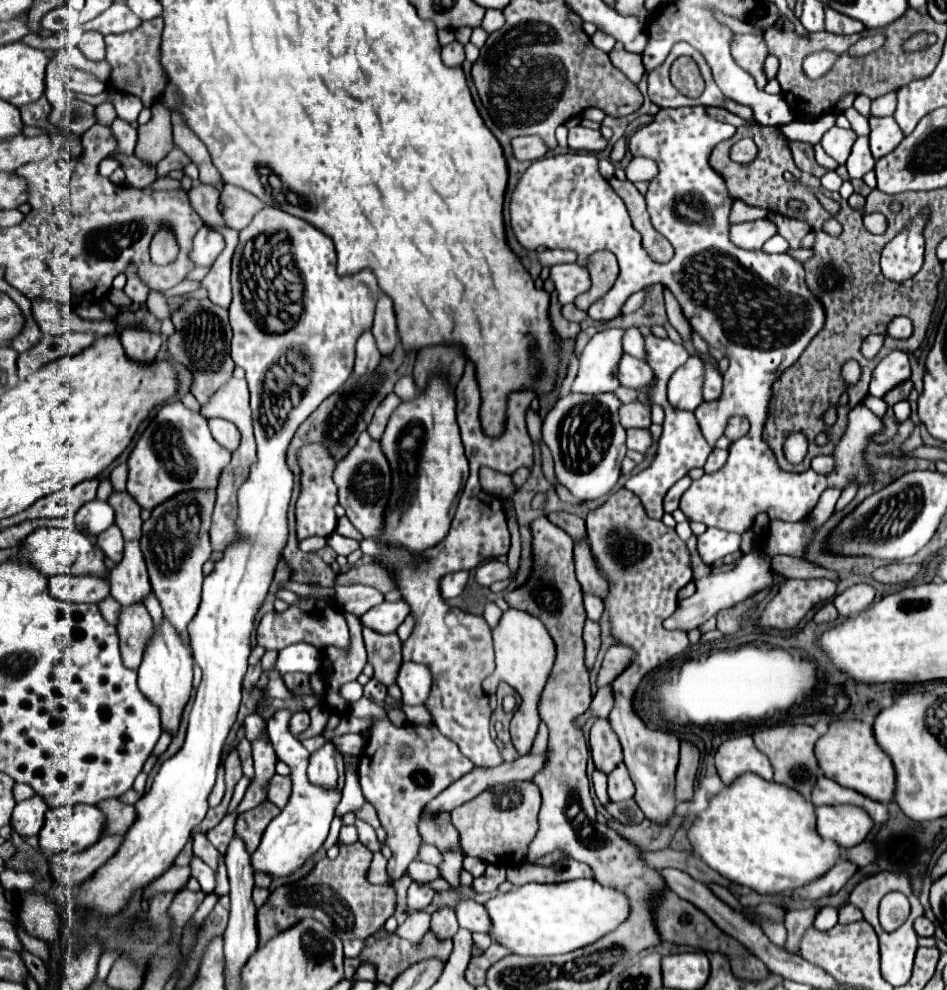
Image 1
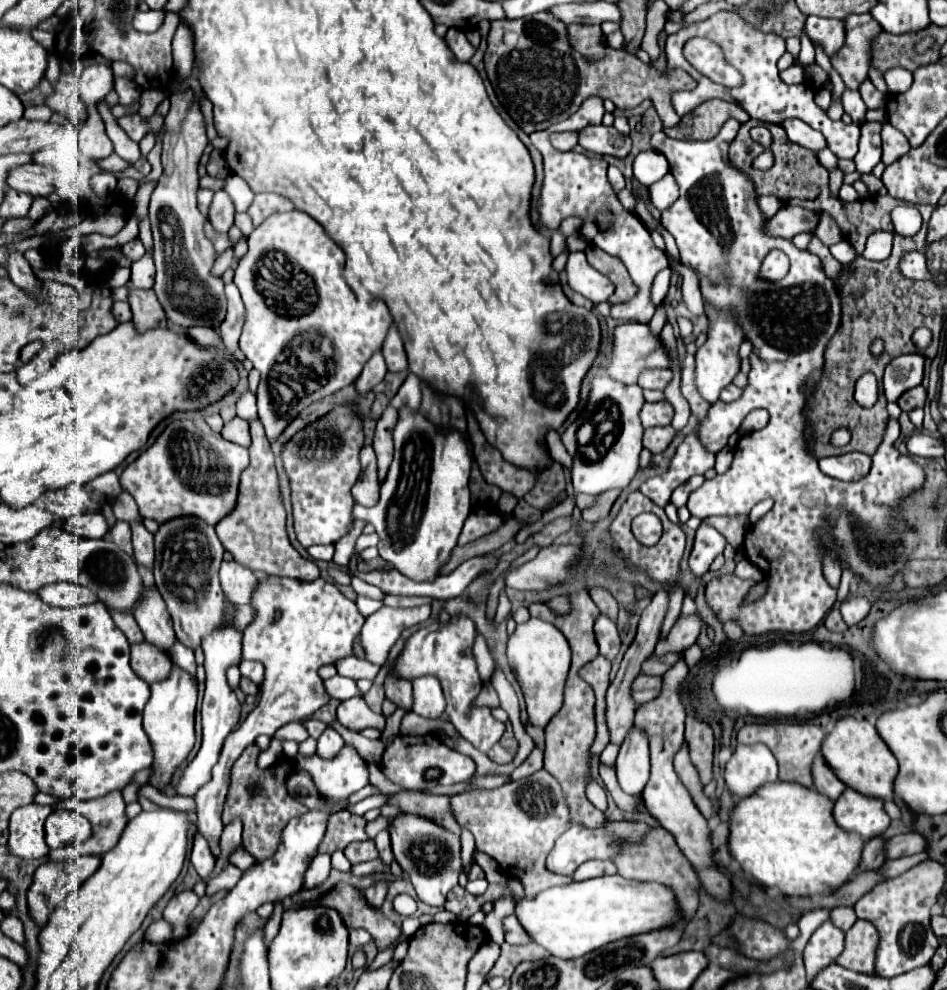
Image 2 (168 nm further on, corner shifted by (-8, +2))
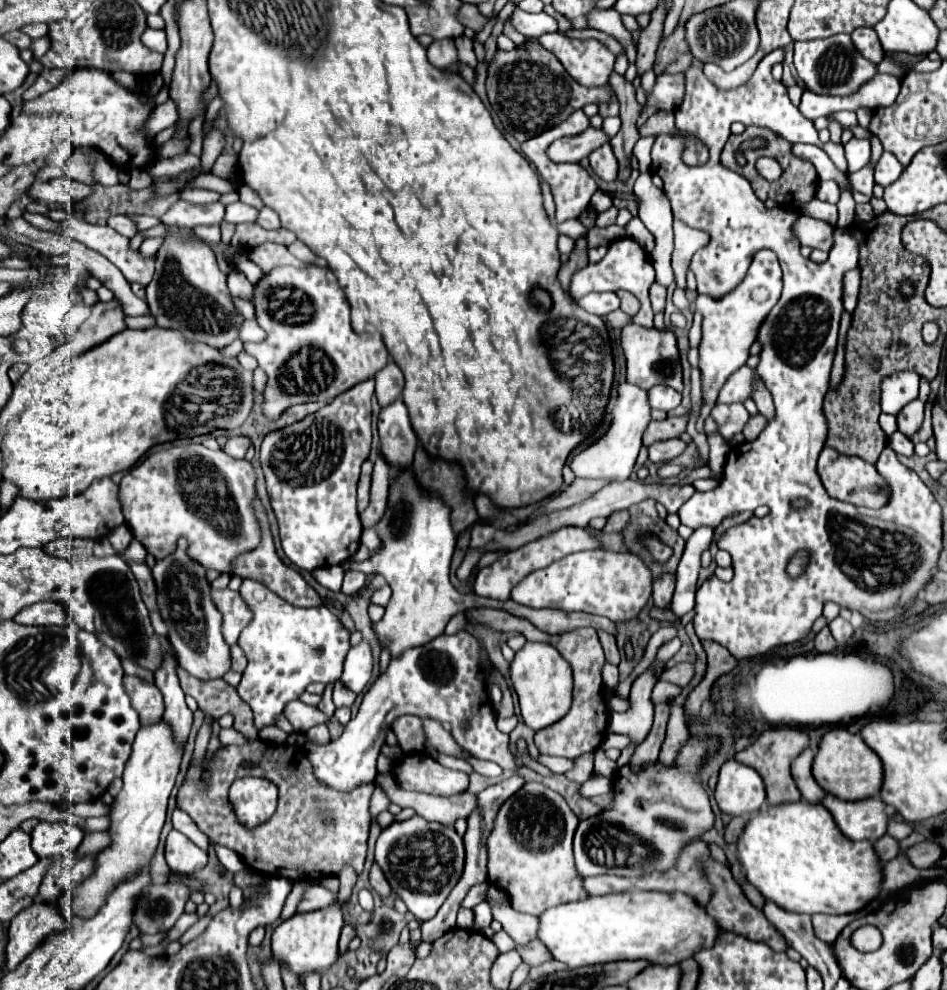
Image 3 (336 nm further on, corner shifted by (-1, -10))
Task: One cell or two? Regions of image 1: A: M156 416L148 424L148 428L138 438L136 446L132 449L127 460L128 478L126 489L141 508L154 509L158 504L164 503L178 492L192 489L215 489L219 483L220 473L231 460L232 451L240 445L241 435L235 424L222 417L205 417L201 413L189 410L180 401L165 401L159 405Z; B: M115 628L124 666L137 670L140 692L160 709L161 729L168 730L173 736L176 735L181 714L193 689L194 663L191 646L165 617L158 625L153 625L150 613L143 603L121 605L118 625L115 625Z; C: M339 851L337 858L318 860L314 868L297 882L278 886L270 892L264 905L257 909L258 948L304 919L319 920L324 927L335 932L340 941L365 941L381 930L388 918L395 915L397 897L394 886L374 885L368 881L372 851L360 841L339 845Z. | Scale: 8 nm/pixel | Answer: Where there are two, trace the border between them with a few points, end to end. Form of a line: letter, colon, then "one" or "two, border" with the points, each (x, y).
A: two, border (208, 418), (206, 421), (210, 434), (231, 452)
B: two, border (153, 625), (151, 636), (146, 642), (137, 670)
C: one

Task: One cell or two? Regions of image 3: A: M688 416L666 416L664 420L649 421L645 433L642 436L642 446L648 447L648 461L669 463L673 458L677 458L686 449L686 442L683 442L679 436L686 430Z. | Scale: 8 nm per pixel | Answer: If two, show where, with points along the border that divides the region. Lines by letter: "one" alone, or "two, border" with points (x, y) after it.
A: two, border (678, 437), (660, 439), (654, 441), (648, 447)

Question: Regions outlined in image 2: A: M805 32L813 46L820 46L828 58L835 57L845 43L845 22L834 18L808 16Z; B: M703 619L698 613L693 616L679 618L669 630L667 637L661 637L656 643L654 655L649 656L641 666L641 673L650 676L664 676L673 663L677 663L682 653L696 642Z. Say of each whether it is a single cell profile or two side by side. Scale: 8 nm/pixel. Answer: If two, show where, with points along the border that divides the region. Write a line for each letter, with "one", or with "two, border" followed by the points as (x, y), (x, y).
A: one
B: two, border (681, 654), (678, 652), (668, 652), (654, 655)

